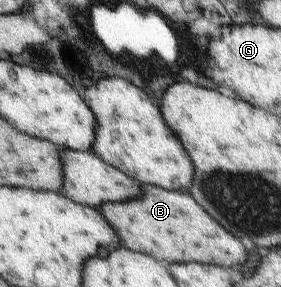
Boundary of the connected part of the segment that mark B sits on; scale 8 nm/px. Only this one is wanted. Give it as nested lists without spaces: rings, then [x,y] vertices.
[[[141,184],[138,197],[123,202],[103,202],[97,211],[116,231],[119,246],[144,252],[168,266],[172,263],[201,263],[229,269],[246,260],[247,254],[239,239],[227,234],[216,219],[209,218],[205,210],[183,192]]]

